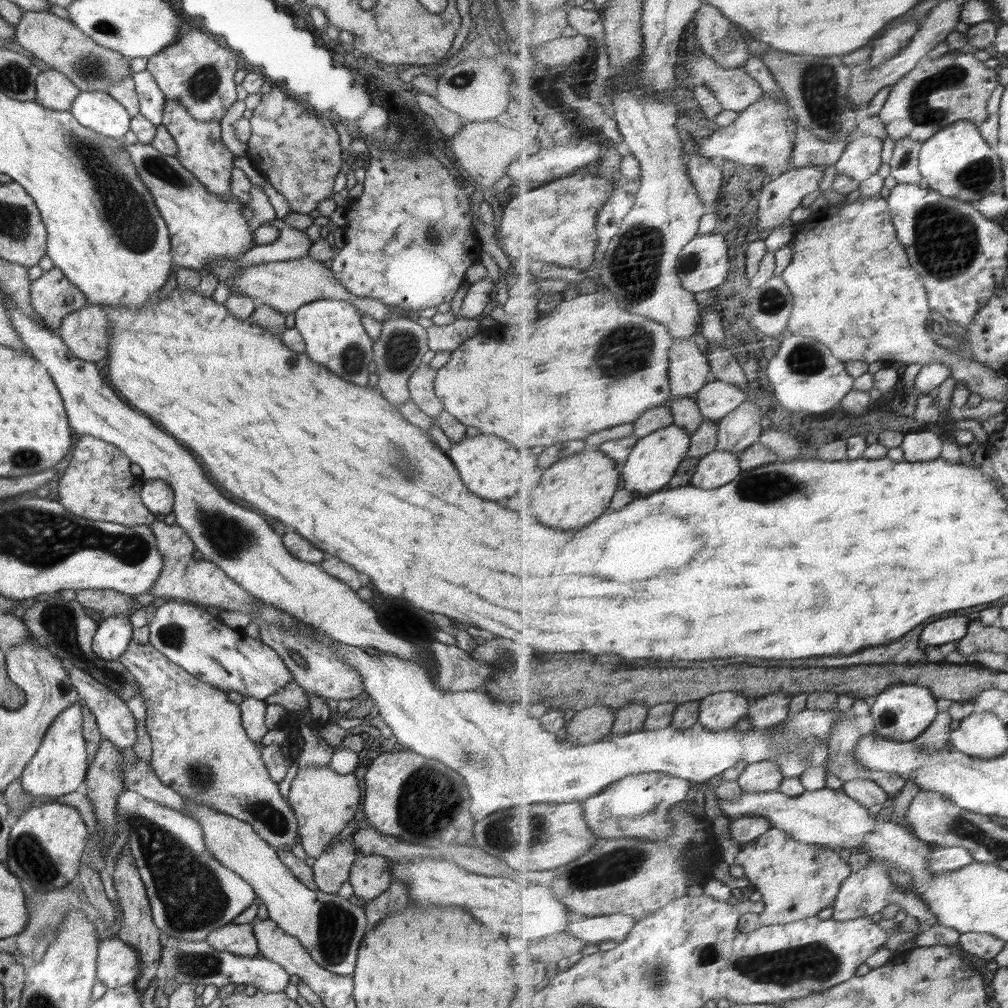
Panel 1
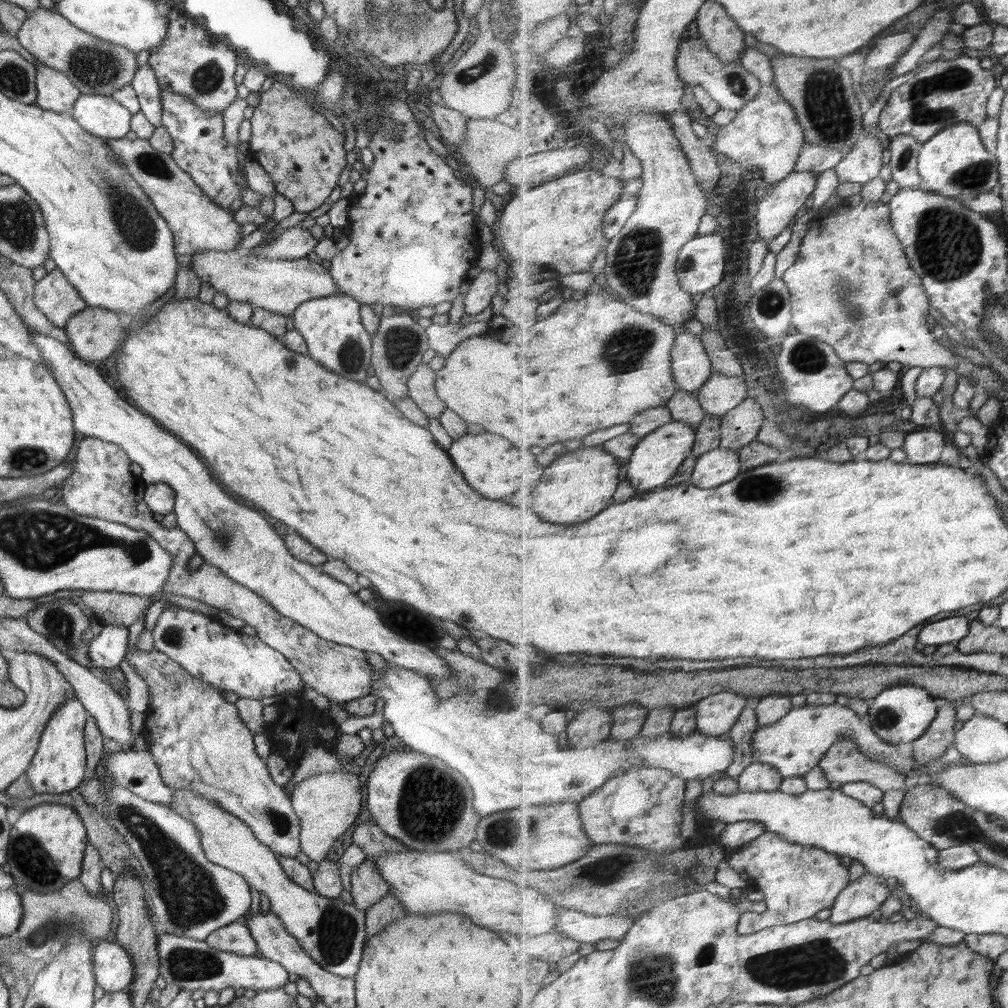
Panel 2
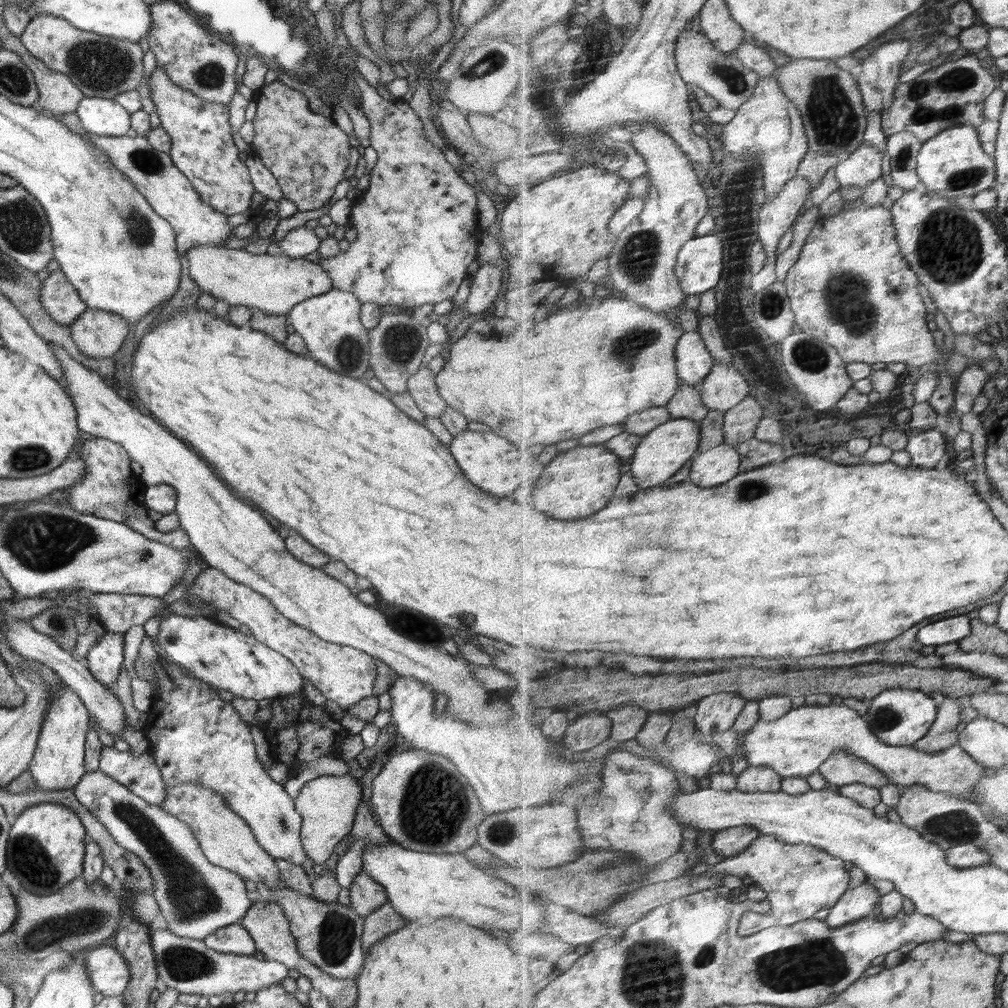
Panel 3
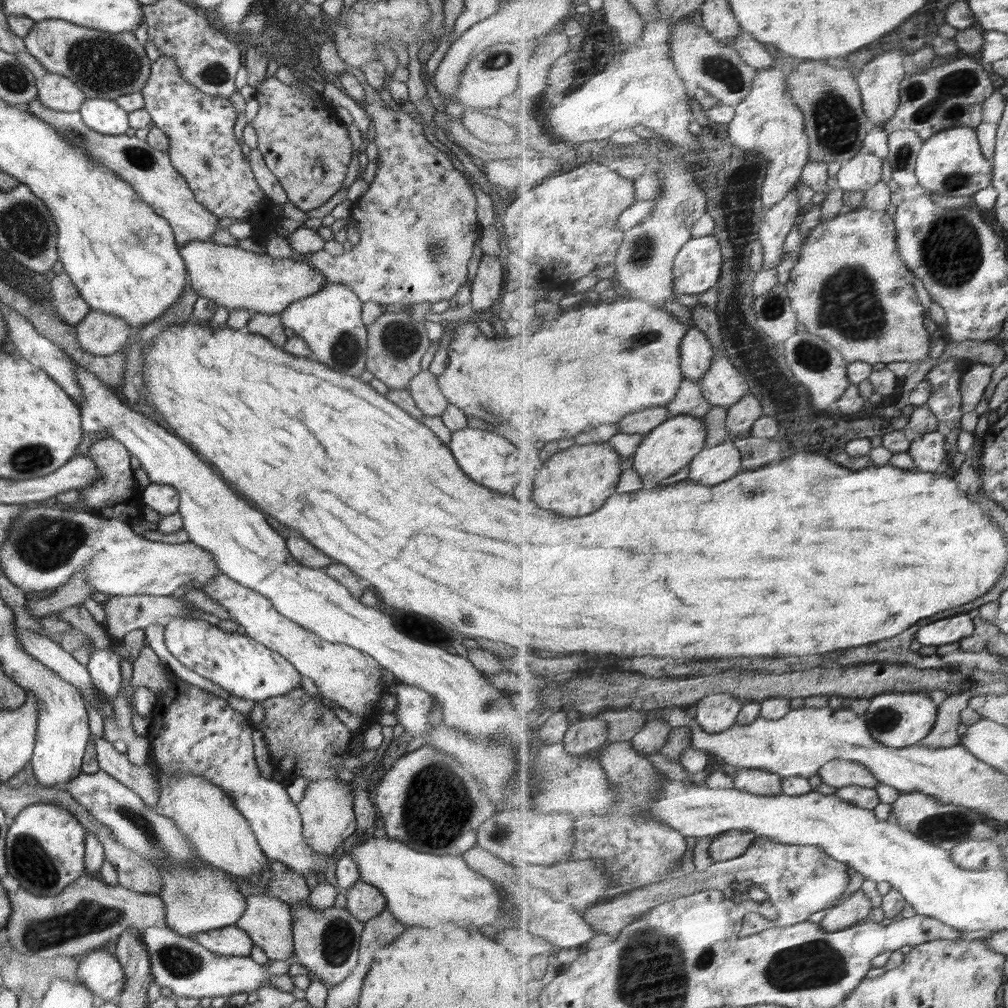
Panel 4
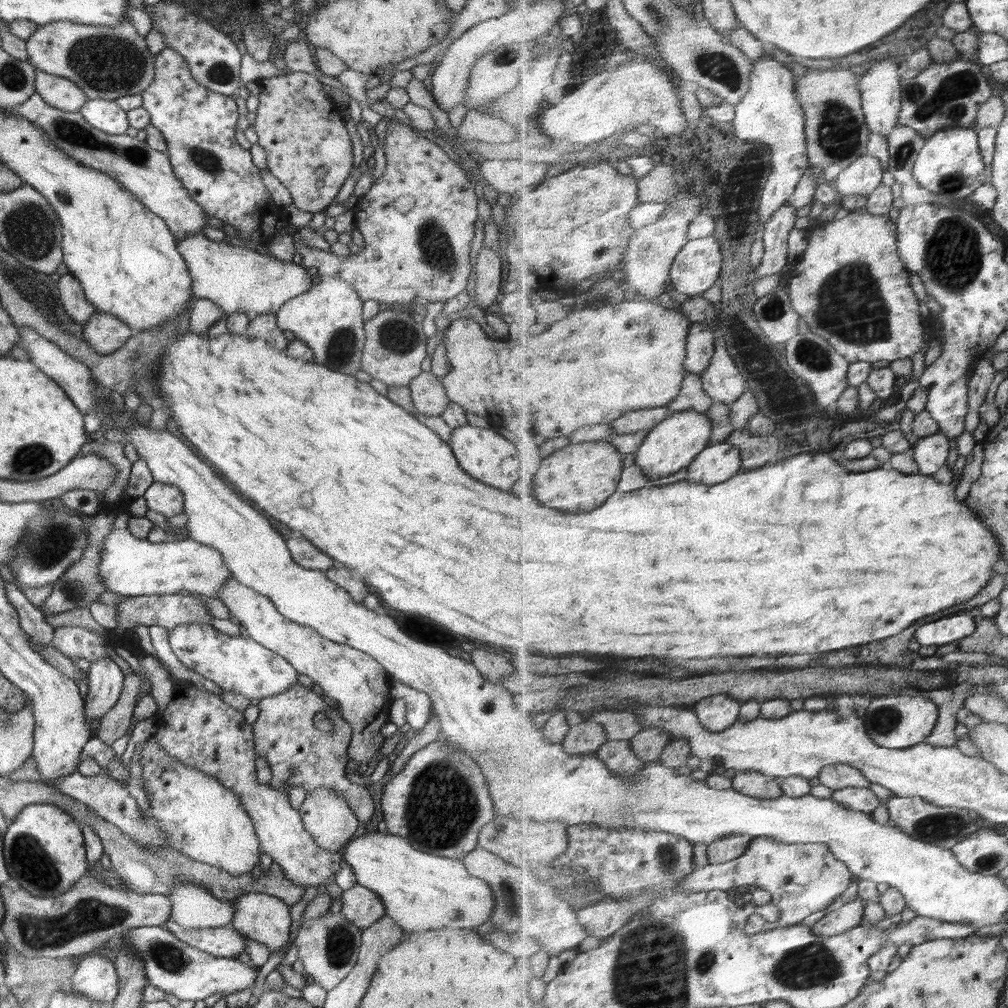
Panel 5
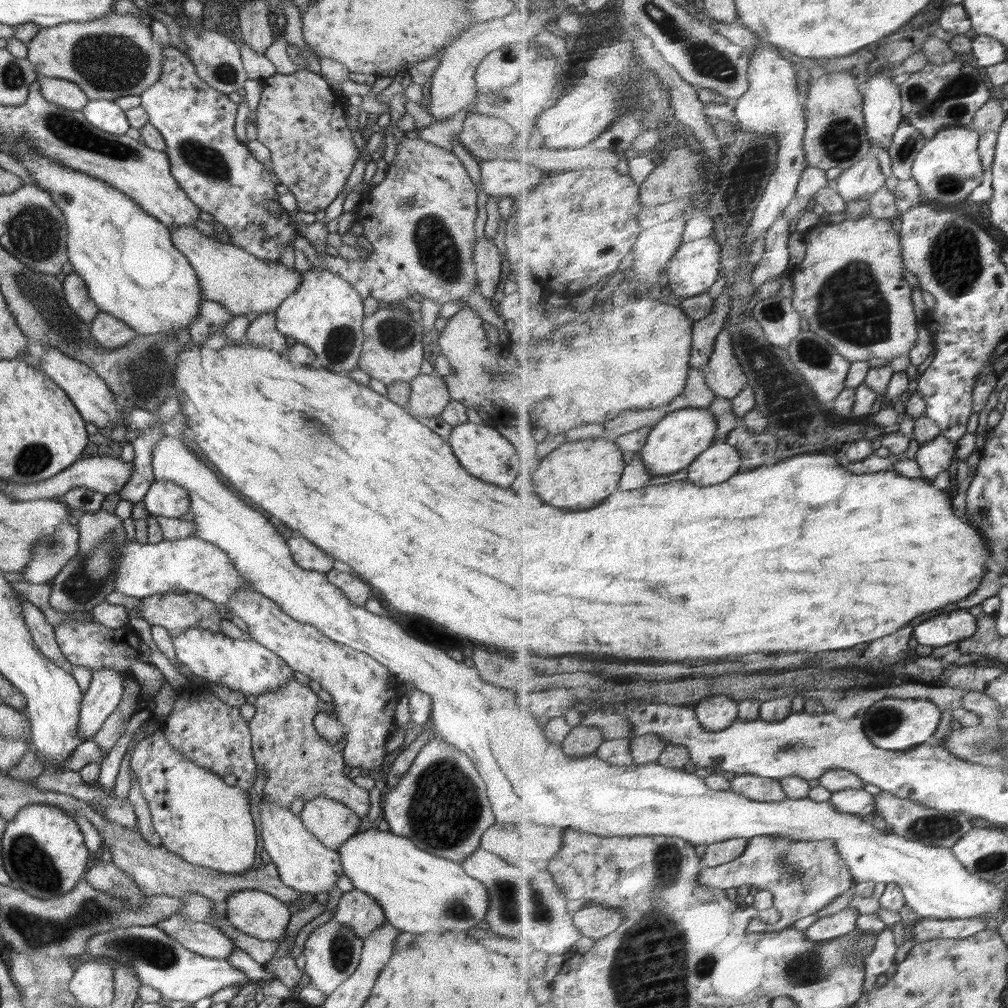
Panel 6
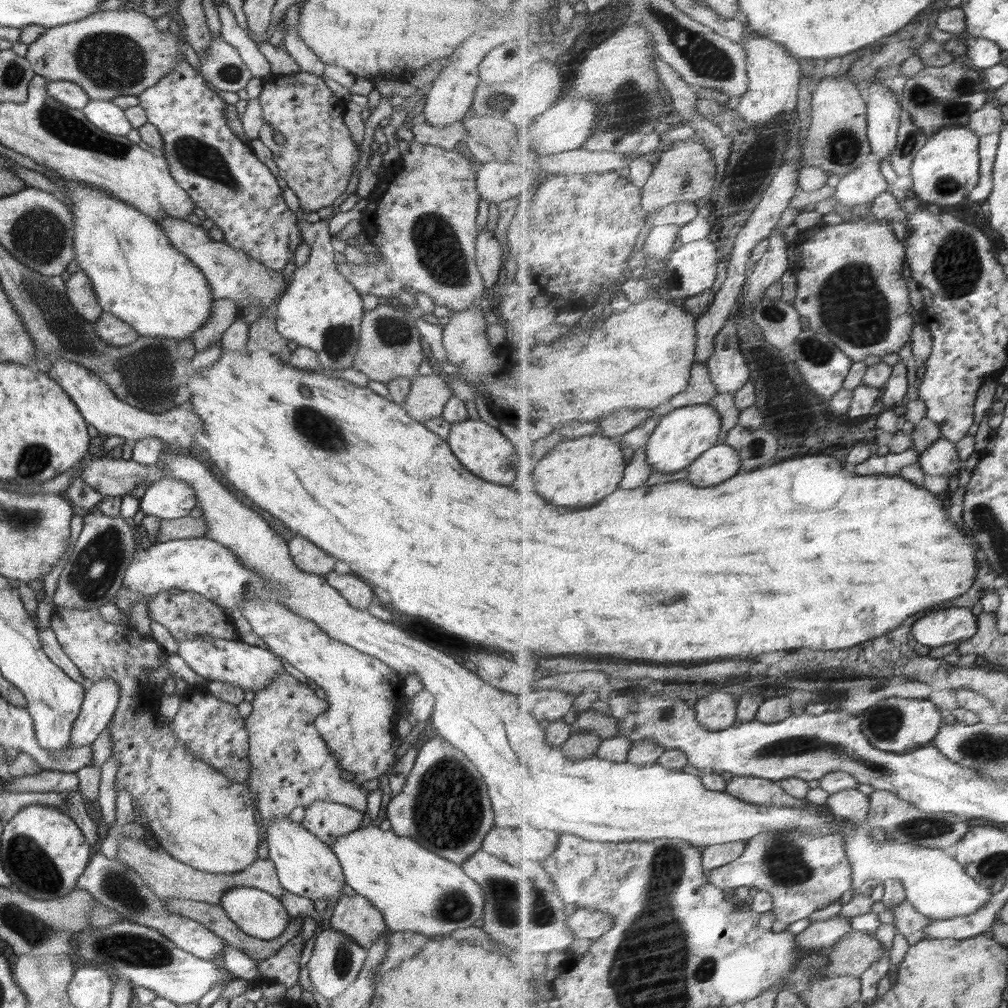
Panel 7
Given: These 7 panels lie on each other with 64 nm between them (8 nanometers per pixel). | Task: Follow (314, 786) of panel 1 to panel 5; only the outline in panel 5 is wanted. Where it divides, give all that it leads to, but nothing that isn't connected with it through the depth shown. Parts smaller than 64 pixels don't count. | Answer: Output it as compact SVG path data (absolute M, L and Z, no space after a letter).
M321 786L312 792L308 792L305 800L298 810L308 834L312 835L316 846L320 846L322 850L337 853L347 845L353 838L354 832L360 826L359 820L356 818L355 812L352 812L348 803L339 795L337 790Z

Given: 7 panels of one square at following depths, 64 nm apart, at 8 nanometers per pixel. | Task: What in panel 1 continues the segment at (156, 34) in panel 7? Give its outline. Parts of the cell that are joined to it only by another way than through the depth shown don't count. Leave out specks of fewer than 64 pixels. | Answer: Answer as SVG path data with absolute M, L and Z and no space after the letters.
M24 10L20 23L16 25L15 34L16 42L22 48L26 48L38 60L67 76L81 91L107 92L113 82L131 74L129 61L119 52L97 45L69 20L59 18L54 13Z

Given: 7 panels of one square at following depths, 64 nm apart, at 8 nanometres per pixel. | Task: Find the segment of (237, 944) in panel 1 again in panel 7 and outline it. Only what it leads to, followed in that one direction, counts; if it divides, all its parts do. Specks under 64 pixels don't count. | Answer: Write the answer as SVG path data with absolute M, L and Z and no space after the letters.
M96 854L90 860L84 873L78 878L76 889L82 889L90 893L100 905L108 907L116 913L120 913L126 921L140 926L156 929L162 936L174 942L178 948L202 958L204 960L213 960L216 955L224 956L224 939L216 936L216 933L210 932L204 925L184 917L183 915L170 914L164 908L164 901L161 901L150 888L148 884L128 866L124 866L118 858L106 858L102 854Z

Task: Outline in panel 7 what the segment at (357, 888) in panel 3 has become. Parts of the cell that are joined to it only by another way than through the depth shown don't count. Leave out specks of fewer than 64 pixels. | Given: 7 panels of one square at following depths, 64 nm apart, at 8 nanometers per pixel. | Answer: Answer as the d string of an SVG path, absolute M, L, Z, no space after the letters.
M358 894L352 896L342 895L330 918L330 927L349 936L356 944L368 948L381 935L387 932L386 924L382 914L372 907L372 903Z

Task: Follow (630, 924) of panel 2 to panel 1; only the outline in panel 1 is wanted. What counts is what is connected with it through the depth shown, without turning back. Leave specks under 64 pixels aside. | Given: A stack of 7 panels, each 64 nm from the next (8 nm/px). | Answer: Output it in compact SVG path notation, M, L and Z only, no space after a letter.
M572 911L568 932L590 943L614 940L623 943L639 921L627 913L612 915L586 915Z

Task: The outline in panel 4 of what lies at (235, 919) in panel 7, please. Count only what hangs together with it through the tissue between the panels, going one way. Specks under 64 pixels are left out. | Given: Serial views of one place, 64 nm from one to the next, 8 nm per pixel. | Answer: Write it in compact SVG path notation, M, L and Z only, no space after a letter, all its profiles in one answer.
M267 894L263 896L248 895L245 903L246 910L240 916L240 920L236 922L236 927L245 930L253 944L259 946L269 959L290 961L291 964L296 962L291 914L286 903Z

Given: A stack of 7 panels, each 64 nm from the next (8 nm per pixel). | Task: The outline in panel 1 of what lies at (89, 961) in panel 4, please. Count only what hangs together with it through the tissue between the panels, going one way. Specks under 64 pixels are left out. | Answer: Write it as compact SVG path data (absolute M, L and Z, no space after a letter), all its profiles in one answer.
M103 935L97 954L97 981L108 989L134 984L140 969L138 953L117 937Z

